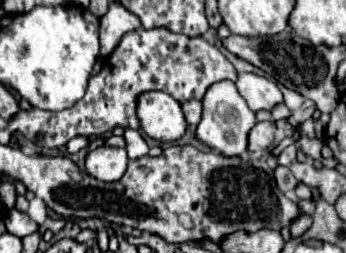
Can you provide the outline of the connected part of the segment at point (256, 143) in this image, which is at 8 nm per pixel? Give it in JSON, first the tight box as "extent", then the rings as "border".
{"extent":[249,122,275,152],"border":[[[257,122],[251,132],[249,132],[249,152],[257,152],[257,150],[265,150],[271,146],[275,136],[275,124],[273,122]]]}

